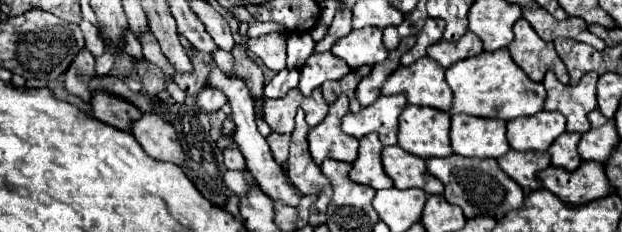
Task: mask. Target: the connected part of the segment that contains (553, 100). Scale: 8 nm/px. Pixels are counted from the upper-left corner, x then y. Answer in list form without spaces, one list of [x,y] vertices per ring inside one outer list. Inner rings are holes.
[[[551,72],[545,74],[543,86],[547,90],[547,100],[545,100],[545,110],[555,110],[561,112],[567,118],[567,132],[587,132],[589,130],[589,120],[587,114],[597,108],[597,98],[595,98],[595,84],[597,84],[597,74],[589,72],[581,78],[577,86],[561,84]]]

